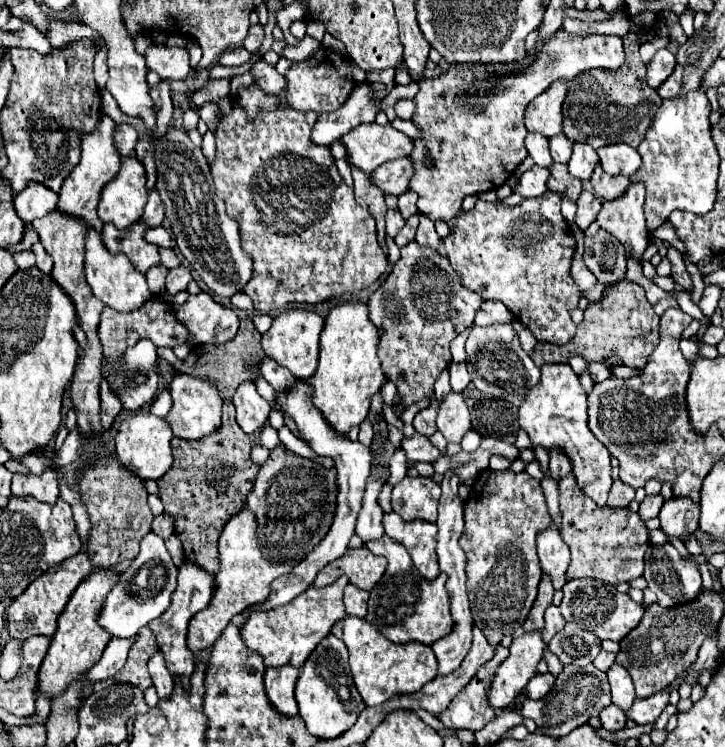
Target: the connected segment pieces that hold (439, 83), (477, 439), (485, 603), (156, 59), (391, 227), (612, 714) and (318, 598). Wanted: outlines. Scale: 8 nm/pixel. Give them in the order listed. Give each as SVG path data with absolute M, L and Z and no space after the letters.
M557 31L543 49L537 53L537 59L531 67L519 73L489 73L485 65L473 67L451 67L445 75L435 79L421 79L419 93L415 95L415 115L413 123L423 129L423 137L415 141L411 159L415 161L415 175L411 179L411 189L419 195L417 207L427 217L435 219L453 219L461 211L461 203L467 195L479 195L483 191L495 189L501 175L501 183L511 171L527 157L525 149L525 109L557 79L573 79L575 75L589 69L619 69L625 61L623 37L617 35L589 35L589 37L571 37L565 31Z
M470 430L463 437L460 443L461 448L462 450L467 451L467 452L473 452L479 447L482 439L483 439L483 435Z
M497 471L497 477L489 477L481 483L481 475L475 481L471 499L465 501L465 531L459 539L461 549L467 555L467 591L471 601L471 613L475 625L483 631L487 641L495 647L499 645L501 637L513 633L513 627L523 625L527 613L537 597L537 585L541 579L539 557L535 535L539 529L545 529L551 523L551 515L545 505L543 491L539 481L529 477L527 473L513 473L513 471Z
M151 45L145 53L147 67L161 79L184 80L191 73L189 53L183 49L167 49L165 45Z
M389 209L385 215L385 221L387 221L387 235L391 237L395 237L395 233L399 233L399 229L405 225L405 219L397 209Z
M607 705L601 713L599 713L599 719L601 719L601 725L609 731L617 731L617 729L623 729L625 727L625 713L617 707L617 705Z
M339 577L327 587L309 587L285 607L275 607L269 611L251 611L249 619L241 627L241 637L245 639L245 645L263 657L265 667L281 667L289 663L301 667L303 661L315 649L315 645L331 631L333 623L345 615L341 597L347 583L347 577Z

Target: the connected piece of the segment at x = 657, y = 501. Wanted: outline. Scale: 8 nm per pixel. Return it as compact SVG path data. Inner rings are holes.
M661 495L645 497L643 503L639 505L639 517L641 517L641 521L647 521L651 517L657 517L659 511L661 511L661 505L663 505L663 497Z

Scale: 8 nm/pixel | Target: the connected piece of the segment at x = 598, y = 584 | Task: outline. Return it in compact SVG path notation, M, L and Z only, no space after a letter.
M571 579L563 587L563 601L561 601L561 615L565 621L577 623L581 629L595 633L601 641L621 641L643 617L643 607L635 603L627 593L619 593L615 585L595 579Z

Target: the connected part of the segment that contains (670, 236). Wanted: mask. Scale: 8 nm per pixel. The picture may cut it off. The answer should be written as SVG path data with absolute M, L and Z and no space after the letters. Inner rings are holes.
M663 223L663 225L659 225L653 233L655 233L655 237L659 237L661 241L669 243L671 247L675 247L675 249L679 249L679 251L683 253L683 249L681 249L681 241L675 237L675 229L673 229L671 223Z

